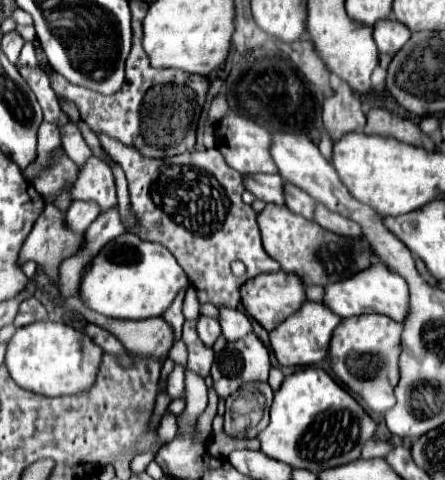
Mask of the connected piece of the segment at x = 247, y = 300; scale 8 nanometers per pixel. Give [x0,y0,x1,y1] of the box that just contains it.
[243,272,307,332]

